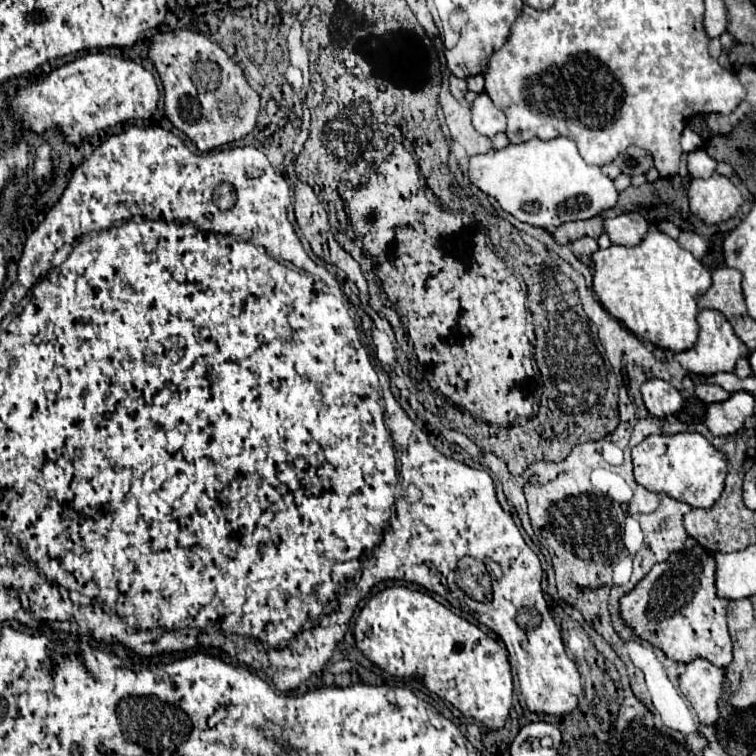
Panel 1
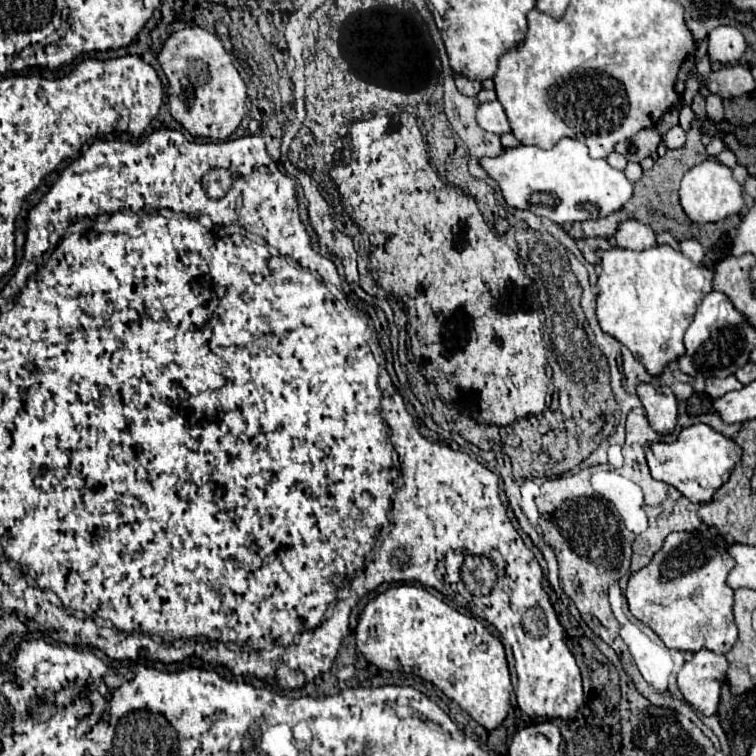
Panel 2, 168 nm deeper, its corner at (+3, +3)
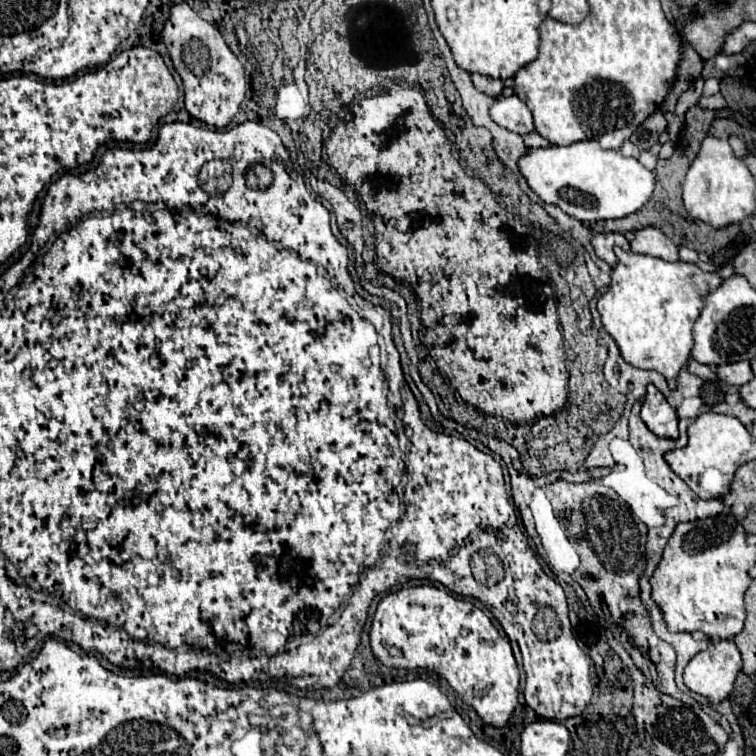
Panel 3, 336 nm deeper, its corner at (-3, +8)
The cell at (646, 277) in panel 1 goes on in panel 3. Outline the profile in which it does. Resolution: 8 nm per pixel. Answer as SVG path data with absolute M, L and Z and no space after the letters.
M614 251L618 253L618 265L612 271L610 289L598 299L602 325L616 341L624 361L638 369L662 373L674 391L680 369L688 365L694 347L692 327L704 309L706 295L718 289L722 279L731 277L734 269L727 264L718 273L706 273L684 261L668 263L650 255Z

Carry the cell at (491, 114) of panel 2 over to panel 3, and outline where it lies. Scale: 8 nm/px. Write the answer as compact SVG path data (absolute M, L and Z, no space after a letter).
M516 95L498 97L496 103L490 109L490 115L500 127L504 127L508 131L514 131L514 133L520 133L520 135L536 131L530 109Z

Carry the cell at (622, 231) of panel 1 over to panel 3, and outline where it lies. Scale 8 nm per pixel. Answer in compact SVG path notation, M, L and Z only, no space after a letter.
M644 227L636 231L632 245L632 253L642 253L642 255L652 255L660 257L664 261L680 261L678 257L678 247L656 227Z

